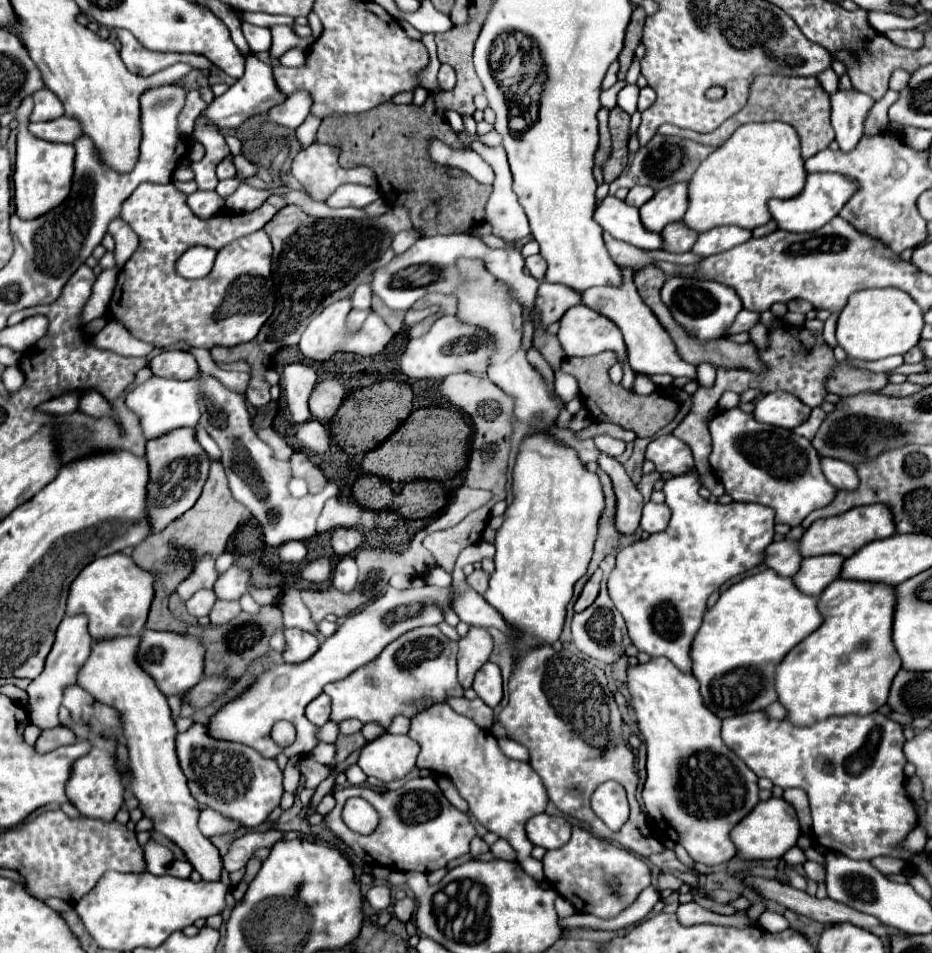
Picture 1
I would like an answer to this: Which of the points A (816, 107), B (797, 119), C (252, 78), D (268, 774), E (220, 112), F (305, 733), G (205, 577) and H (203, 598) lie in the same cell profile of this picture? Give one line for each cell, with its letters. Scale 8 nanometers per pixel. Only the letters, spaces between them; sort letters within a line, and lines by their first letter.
A B
C E
D
F
G
H

